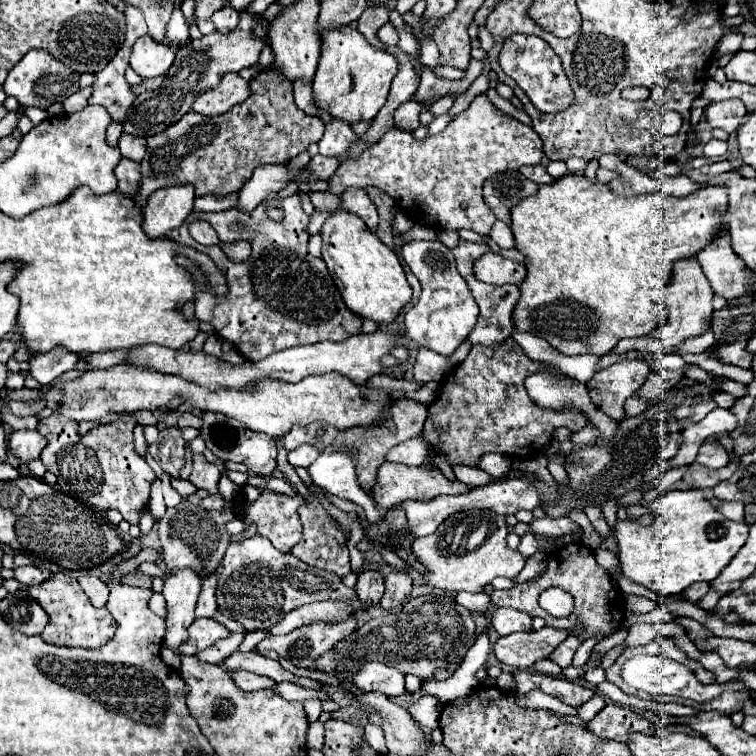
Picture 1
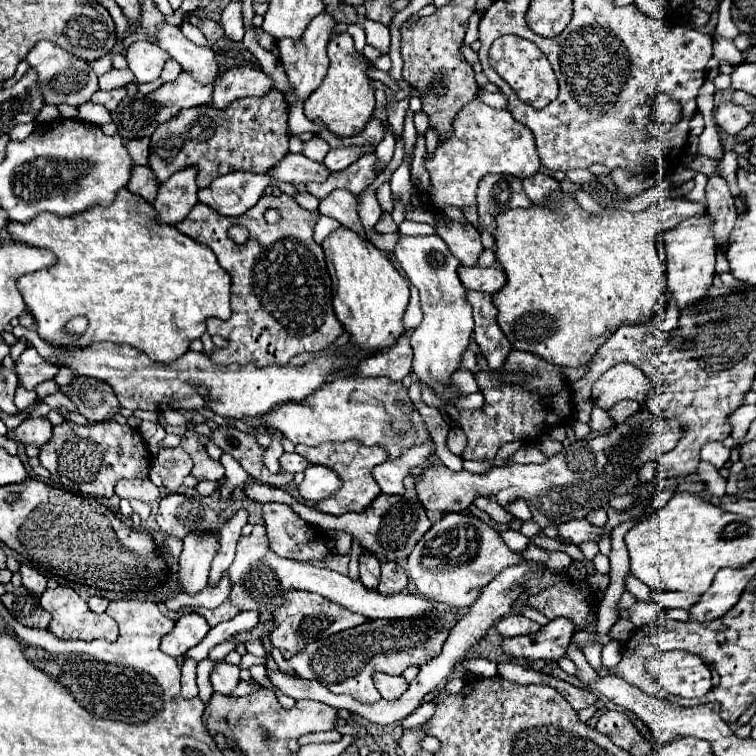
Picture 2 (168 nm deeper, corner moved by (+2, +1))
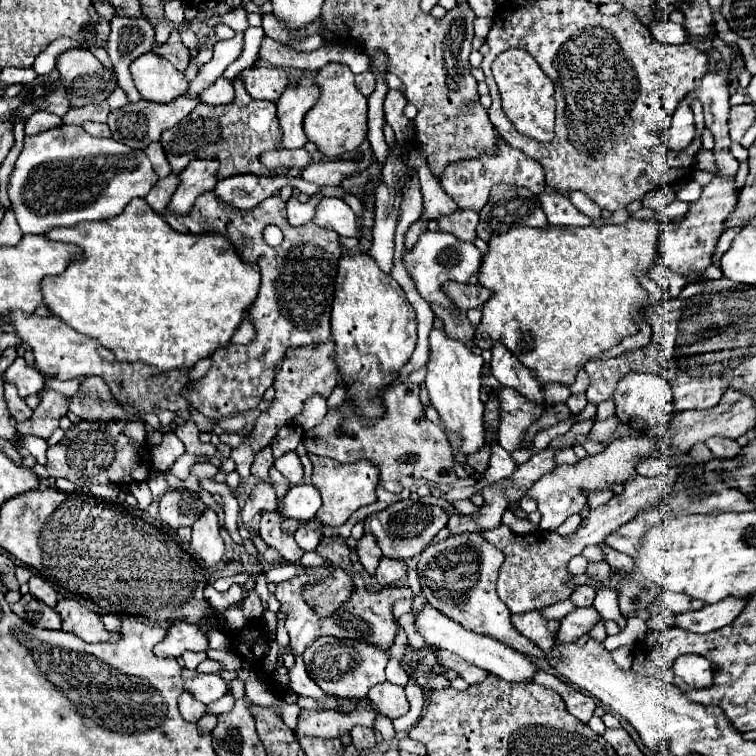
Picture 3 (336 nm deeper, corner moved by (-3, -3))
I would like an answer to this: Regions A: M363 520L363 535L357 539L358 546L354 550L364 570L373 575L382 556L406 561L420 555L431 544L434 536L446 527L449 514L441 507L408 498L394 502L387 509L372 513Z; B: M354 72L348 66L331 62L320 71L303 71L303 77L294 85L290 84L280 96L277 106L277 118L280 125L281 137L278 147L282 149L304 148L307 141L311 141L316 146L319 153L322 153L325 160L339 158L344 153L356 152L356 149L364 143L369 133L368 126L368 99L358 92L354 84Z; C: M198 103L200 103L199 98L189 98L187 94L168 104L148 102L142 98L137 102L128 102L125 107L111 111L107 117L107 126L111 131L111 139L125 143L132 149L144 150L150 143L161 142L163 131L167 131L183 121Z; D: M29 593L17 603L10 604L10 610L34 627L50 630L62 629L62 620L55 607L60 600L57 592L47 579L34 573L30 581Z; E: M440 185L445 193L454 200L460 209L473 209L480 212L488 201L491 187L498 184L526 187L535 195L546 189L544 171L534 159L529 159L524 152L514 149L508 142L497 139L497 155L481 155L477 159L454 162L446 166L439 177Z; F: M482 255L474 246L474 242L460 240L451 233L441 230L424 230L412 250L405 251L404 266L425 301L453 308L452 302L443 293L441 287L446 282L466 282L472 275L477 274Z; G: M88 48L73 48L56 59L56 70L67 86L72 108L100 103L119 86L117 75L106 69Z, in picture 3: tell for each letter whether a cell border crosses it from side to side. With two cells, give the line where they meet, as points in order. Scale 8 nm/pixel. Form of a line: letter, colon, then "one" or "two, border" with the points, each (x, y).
A: two, border (363, 532), (369, 532), (373, 536), (383, 555)
B: two, border (317, 72), (313, 83), (319, 89), (319, 95), (302, 119), (303, 133), (308, 140)
C: one
D: two, border (29, 593), (46, 605), (54, 608)
E: one
F: one
G: one

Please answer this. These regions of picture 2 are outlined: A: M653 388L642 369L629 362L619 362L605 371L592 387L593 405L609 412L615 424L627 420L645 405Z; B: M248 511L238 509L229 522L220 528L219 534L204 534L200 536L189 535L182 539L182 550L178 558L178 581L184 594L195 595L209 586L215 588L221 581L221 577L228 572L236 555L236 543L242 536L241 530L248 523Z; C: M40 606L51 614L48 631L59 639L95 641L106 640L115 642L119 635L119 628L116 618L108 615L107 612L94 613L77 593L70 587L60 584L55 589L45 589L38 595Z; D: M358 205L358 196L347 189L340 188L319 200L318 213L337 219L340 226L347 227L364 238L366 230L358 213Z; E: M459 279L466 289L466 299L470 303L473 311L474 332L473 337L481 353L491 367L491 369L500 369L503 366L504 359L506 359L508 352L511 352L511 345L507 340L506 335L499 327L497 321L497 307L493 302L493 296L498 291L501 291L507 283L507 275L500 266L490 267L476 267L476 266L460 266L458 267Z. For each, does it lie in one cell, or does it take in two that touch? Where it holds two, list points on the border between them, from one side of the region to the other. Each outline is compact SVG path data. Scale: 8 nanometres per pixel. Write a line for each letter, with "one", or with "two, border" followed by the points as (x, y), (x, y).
A: two, border (639, 406), (635, 400), (624, 398), (619, 400), (609, 411)
B: two, border (218, 534), (217, 547), (212, 556), (207, 575), (208, 585)
C: one
D: one
E: two, border (466, 290), (483, 290), (493, 295)

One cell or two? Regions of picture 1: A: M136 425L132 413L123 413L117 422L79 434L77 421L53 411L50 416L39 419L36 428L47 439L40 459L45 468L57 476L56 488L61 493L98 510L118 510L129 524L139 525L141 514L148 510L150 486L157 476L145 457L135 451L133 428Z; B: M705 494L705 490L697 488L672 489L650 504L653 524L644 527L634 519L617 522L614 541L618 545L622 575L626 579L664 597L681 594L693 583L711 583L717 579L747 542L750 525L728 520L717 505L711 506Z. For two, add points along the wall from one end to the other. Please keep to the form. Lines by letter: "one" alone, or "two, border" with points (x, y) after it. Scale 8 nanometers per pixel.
A: one
B: one

